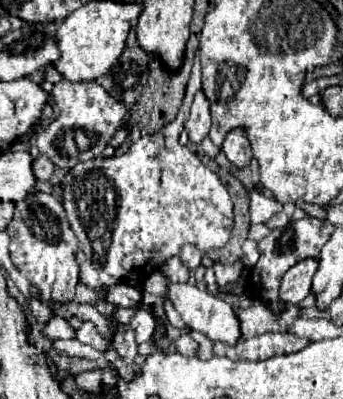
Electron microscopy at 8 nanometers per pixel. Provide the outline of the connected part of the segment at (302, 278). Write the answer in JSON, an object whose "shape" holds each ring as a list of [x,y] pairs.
{"shape":[[[304,259],[298,261],[294,267],[290,267],[280,283],[280,299],[284,303],[300,303],[310,293],[312,277],[318,269],[316,259]]]}

